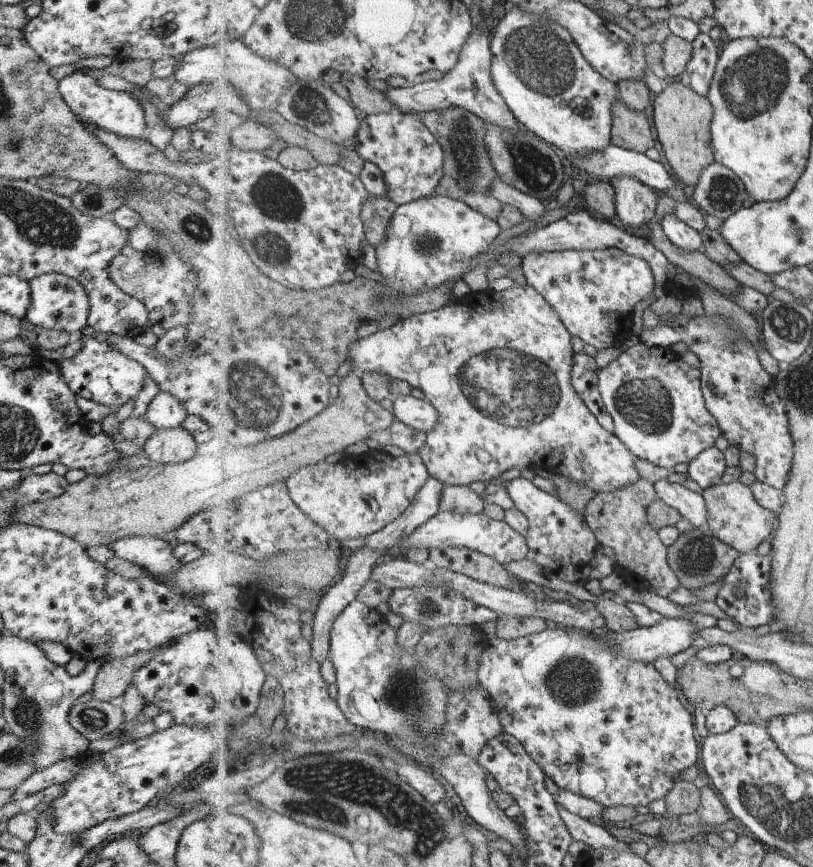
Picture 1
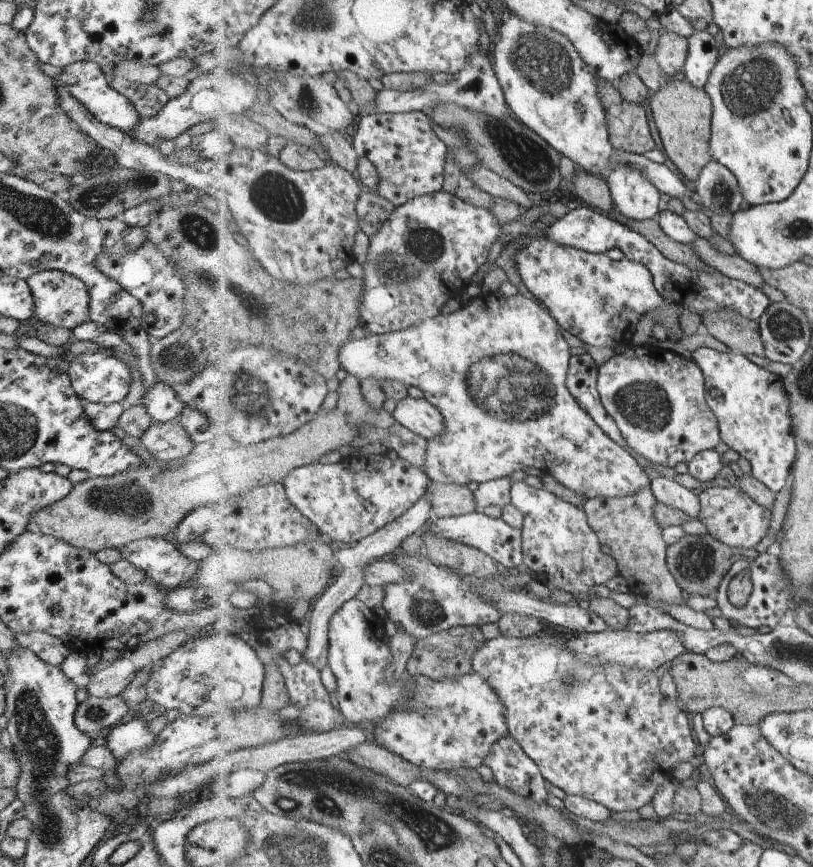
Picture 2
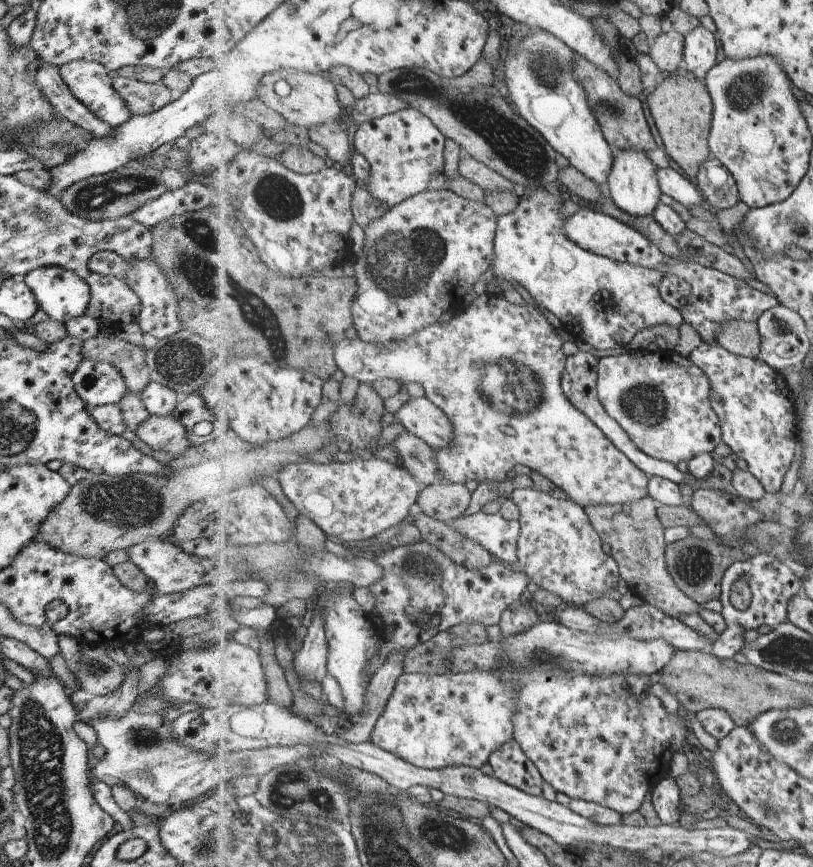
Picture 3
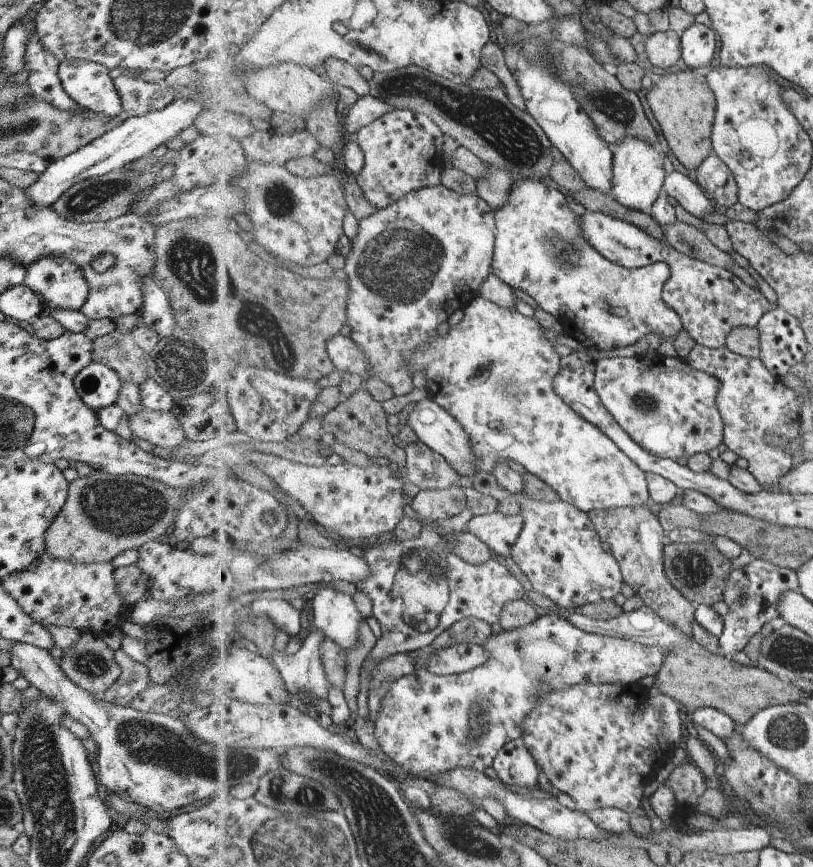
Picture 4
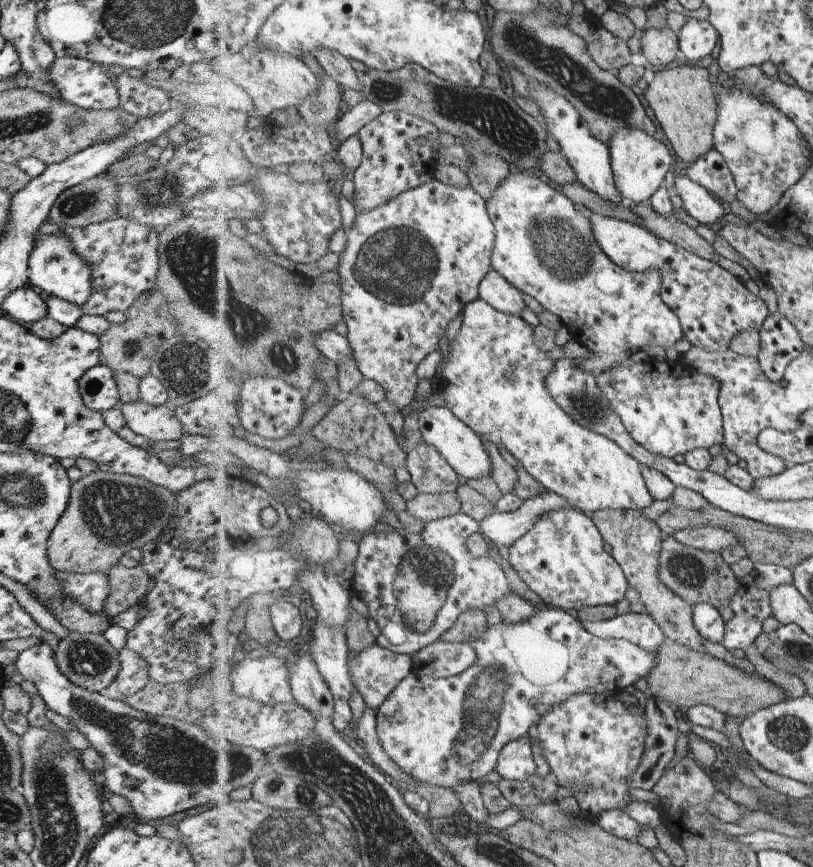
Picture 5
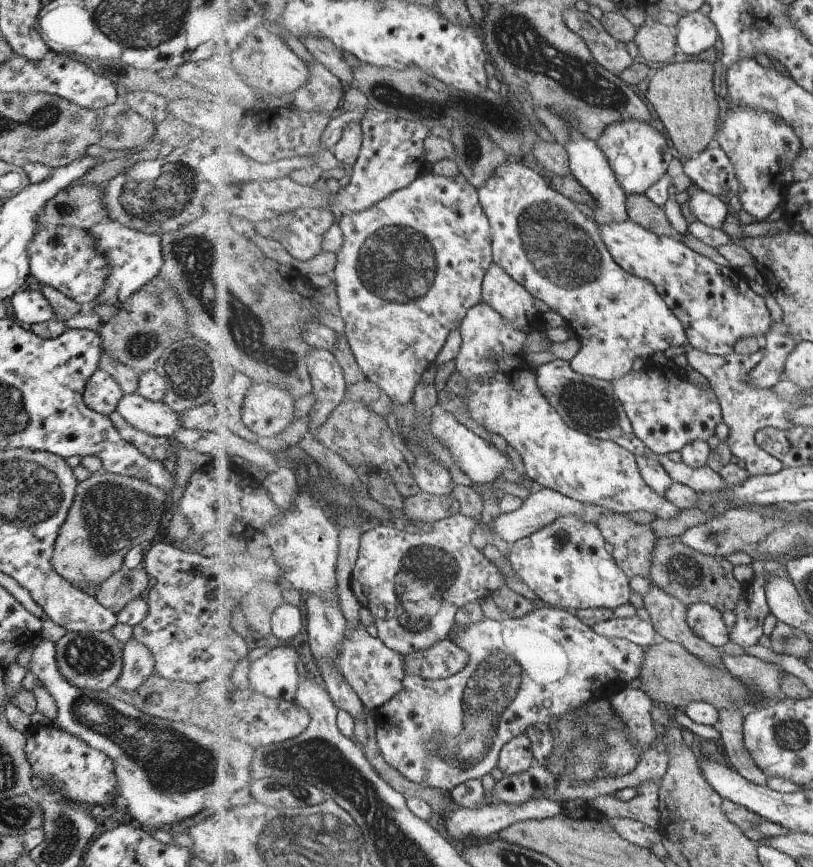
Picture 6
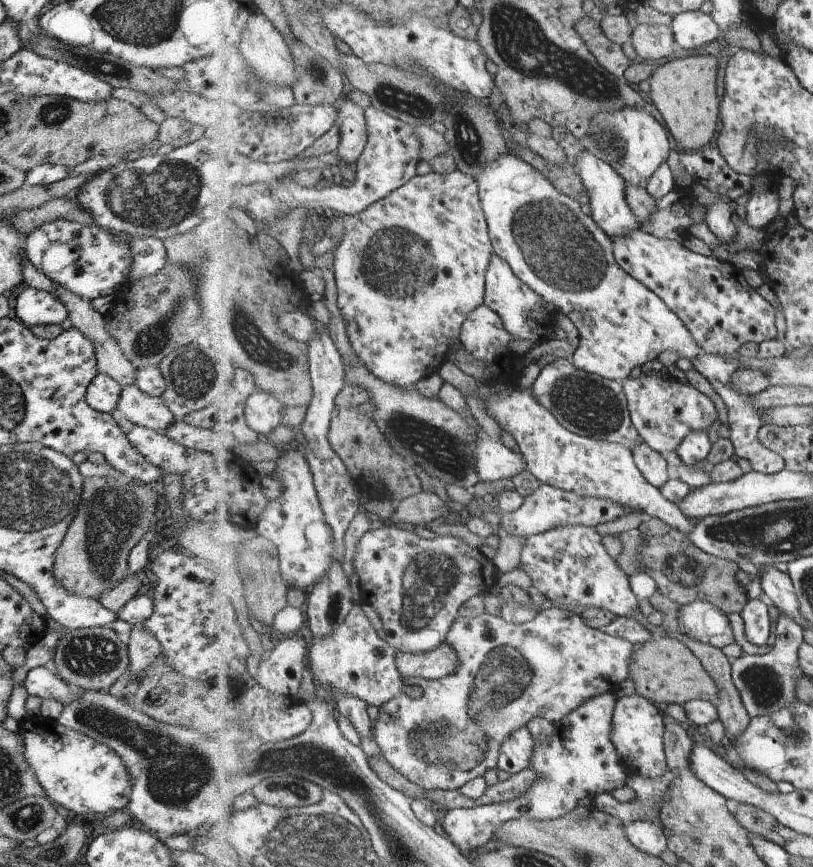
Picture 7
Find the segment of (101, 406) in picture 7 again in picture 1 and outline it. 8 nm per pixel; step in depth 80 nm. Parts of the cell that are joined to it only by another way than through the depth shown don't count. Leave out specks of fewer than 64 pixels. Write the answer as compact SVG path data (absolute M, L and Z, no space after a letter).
M79 336L82 347L75 356L59 363L60 373L72 393L87 400L118 409L129 399L135 399L141 388L142 378L148 372L133 359L127 358L119 351L108 346L108 343L97 339Z

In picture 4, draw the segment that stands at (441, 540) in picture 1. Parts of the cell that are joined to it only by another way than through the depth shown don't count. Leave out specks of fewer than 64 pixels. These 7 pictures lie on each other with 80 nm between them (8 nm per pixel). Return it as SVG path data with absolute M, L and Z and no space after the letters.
M501 511L473 517L468 532L476 534L486 542L499 559L512 556L513 545L516 544L524 529L523 512L517 516L507 516Z

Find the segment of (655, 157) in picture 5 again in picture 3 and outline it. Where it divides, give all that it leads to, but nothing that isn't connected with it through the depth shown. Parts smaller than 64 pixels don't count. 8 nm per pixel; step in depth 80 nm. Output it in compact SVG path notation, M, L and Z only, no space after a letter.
M623 149L616 156L612 173L609 177L608 194L611 195L615 204L627 211L632 216L649 216L654 214L657 205L660 204L662 186L658 171L660 168L641 149Z

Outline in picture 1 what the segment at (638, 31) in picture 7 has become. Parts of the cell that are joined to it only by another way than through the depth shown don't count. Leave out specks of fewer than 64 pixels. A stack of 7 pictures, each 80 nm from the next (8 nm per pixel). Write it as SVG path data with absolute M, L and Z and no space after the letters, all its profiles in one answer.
M670 34L662 47L664 52L662 54L662 66L666 74L685 79L685 72L694 53L694 44L680 36Z

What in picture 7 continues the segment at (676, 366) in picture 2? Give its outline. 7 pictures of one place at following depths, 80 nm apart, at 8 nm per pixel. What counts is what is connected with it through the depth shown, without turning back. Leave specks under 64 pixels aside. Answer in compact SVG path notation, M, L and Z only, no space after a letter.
M641 374L636 379L623 382L628 396L632 421L644 438L644 442L664 456L677 450L681 441L693 431L707 431L717 421L717 408L713 400L692 386L686 386L674 378L652 377Z

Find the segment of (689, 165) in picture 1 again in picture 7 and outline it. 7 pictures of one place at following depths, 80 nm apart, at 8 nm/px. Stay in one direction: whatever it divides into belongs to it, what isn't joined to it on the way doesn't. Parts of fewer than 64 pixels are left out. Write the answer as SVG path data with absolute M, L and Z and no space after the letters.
M693 54L667 61L651 78L650 98L682 151L702 150L717 132L721 104L717 96L717 72L721 64L721 59L713 54Z

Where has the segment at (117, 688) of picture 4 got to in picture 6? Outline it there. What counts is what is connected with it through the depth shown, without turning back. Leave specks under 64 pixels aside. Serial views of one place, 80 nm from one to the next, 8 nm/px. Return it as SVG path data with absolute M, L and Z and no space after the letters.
M130 637L122 647L122 671L113 685L119 693L135 690L153 670L154 658L151 651Z

